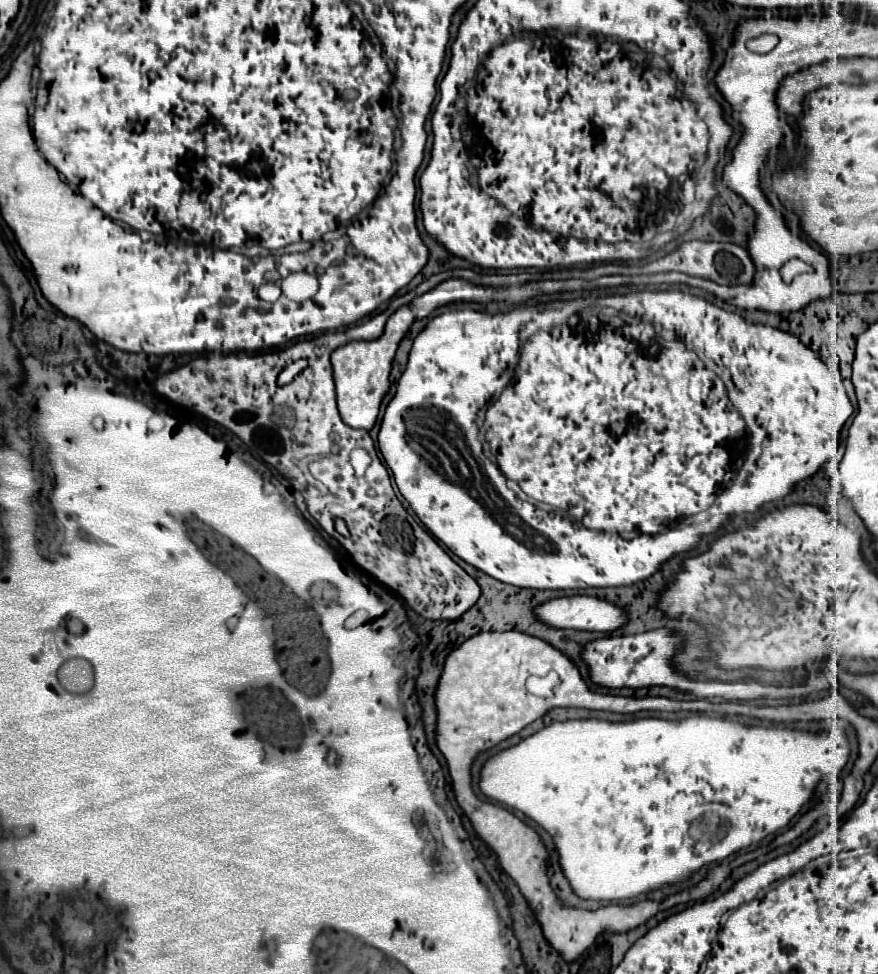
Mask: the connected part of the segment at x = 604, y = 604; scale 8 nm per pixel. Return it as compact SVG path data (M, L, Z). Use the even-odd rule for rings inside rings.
M572 595L572 597L548 599L540 605L536 605L534 613L536 613L538 621L542 621L550 627L556 627L556 629L578 629L578 631L600 631L600 633L620 629L628 621L624 609L620 609L618 605L614 605L606 599L598 599L598 597L590 597L590 595Z

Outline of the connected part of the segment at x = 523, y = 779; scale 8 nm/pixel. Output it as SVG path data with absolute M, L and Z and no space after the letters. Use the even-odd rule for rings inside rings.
M704 713L690 715L680 721L668 721L668 719L632 719L632 721L602 721L602 719L568 719L550 723L548 727L536 731L534 735L522 739L518 745L508 747L492 755L480 769L480 791L498 801L504 803L516 811L522 811L530 819L534 819L540 827L548 829L550 833L556 831L556 851L558 851L558 863L562 867L564 877L570 883L570 889L580 899L588 901L622 901L632 899L642 893L662 889L666 885L674 885L680 881L686 881L690 875L694 875L698 869L724 861L726 857L748 849L754 843L760 843L764 837L778 833L784 829L796 813L812 799L816 785L822 779L838 781L844 765L850 757L850 739L846 735L846 723L840 717L832 717L832 723L822 733L808 733L808 731L794 731L786 725L742 725L734 723L728 717L708 717Z

